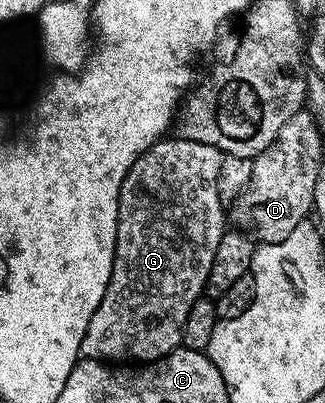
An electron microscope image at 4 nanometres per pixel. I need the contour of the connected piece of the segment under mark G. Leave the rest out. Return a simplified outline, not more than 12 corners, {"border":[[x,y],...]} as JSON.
{"border":[[163,137],[118,198],[81,354],[163,359],[224,230],[222,152]]}

